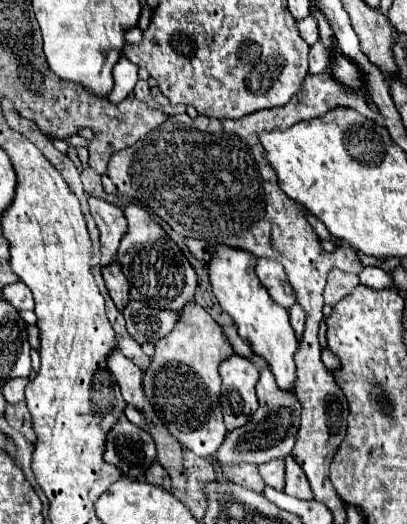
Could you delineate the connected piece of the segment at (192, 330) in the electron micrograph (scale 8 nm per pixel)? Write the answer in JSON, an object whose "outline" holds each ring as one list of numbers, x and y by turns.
{"outline":[[189,302,177,314,179,320,175,328,167,338,155,344,151,364,147,372,143,372,143,390,157,416,183,448,193,450,197,456,213,456,227,432,219,408,219,364,235,352,221,326,197,302]]}

